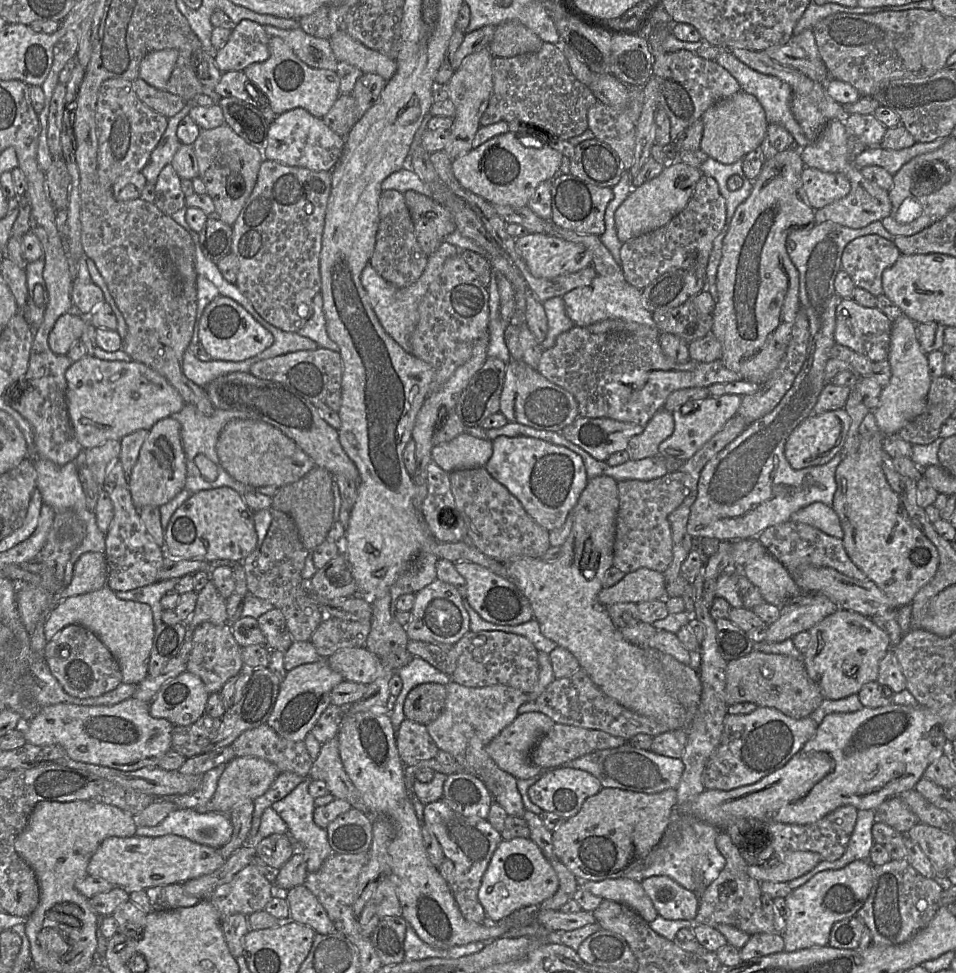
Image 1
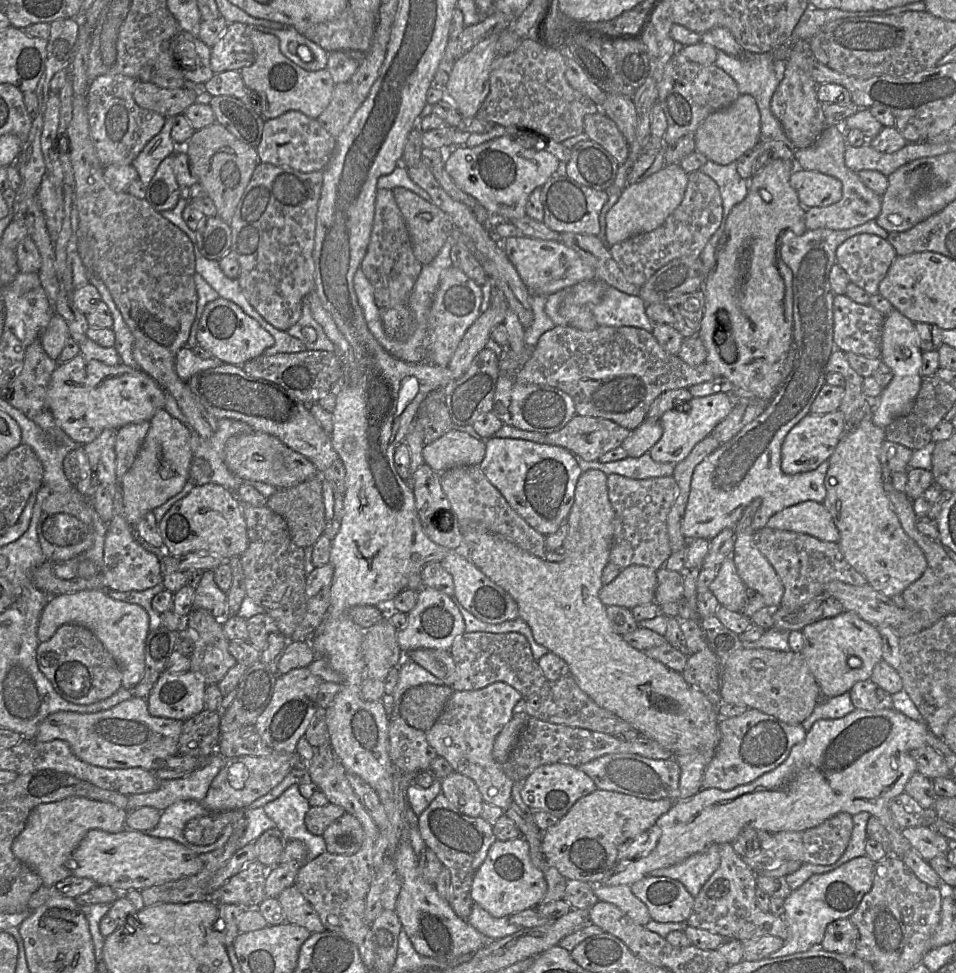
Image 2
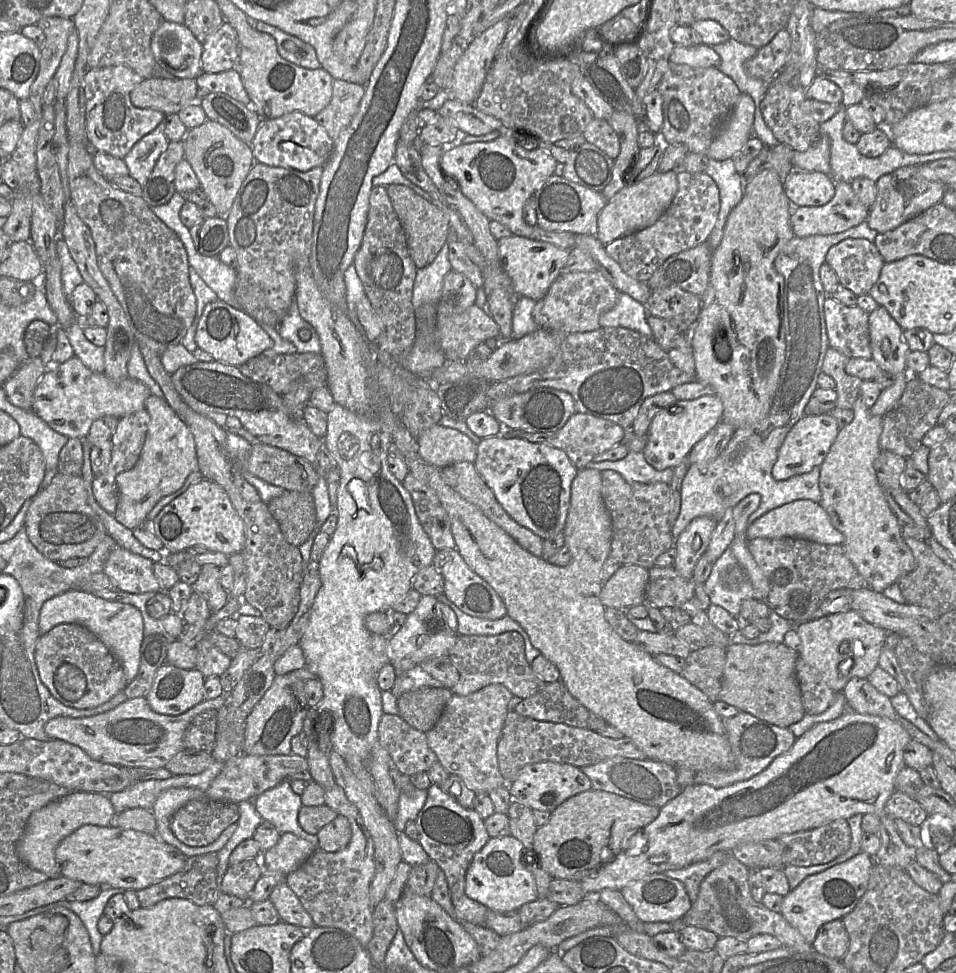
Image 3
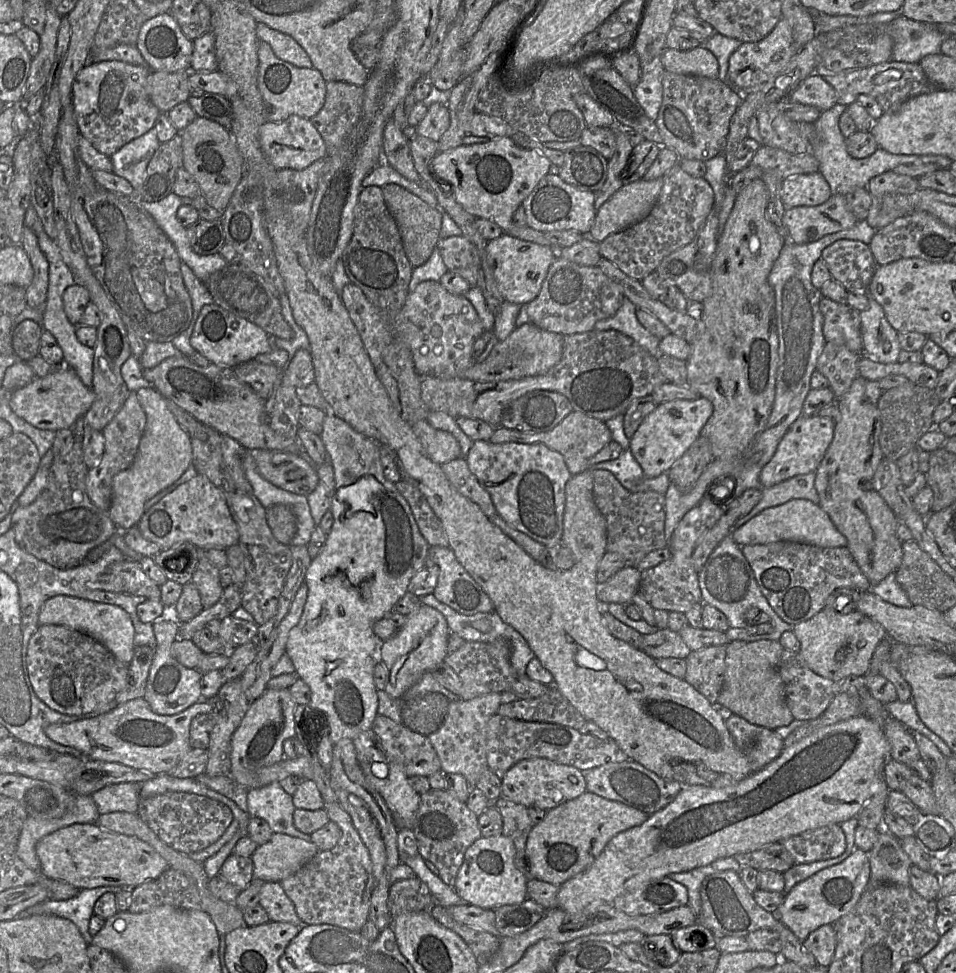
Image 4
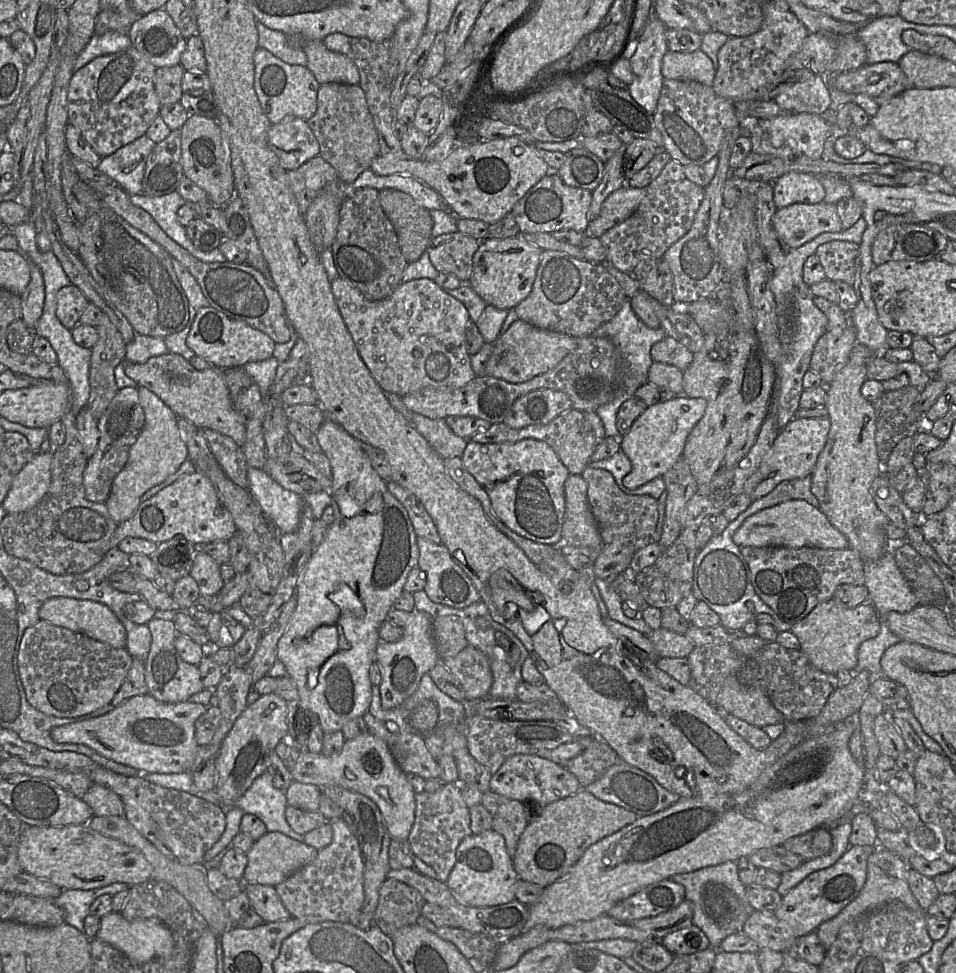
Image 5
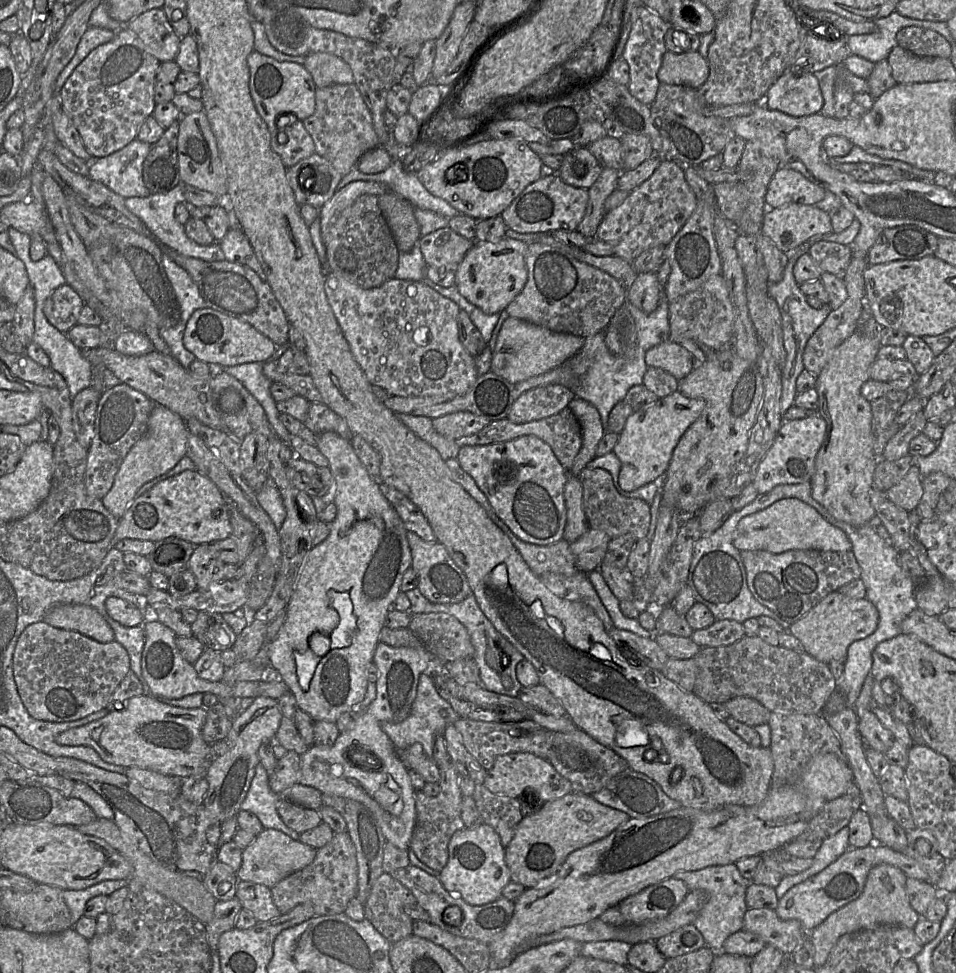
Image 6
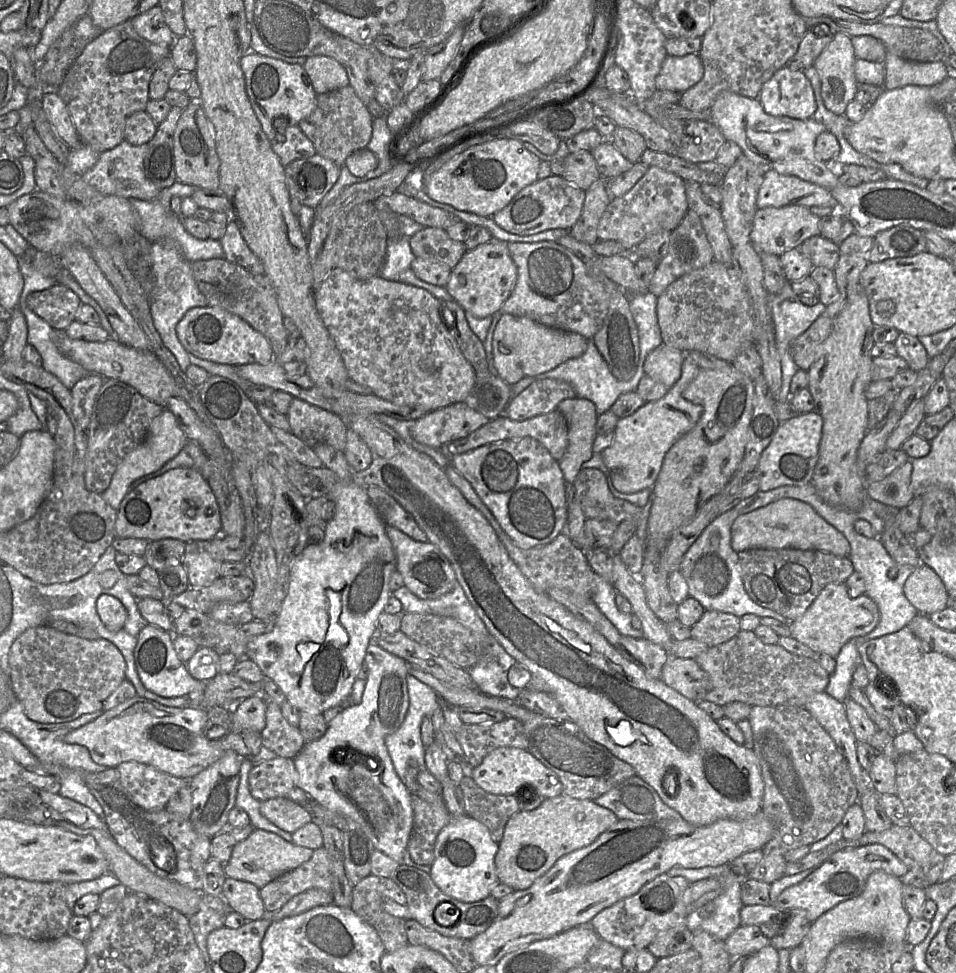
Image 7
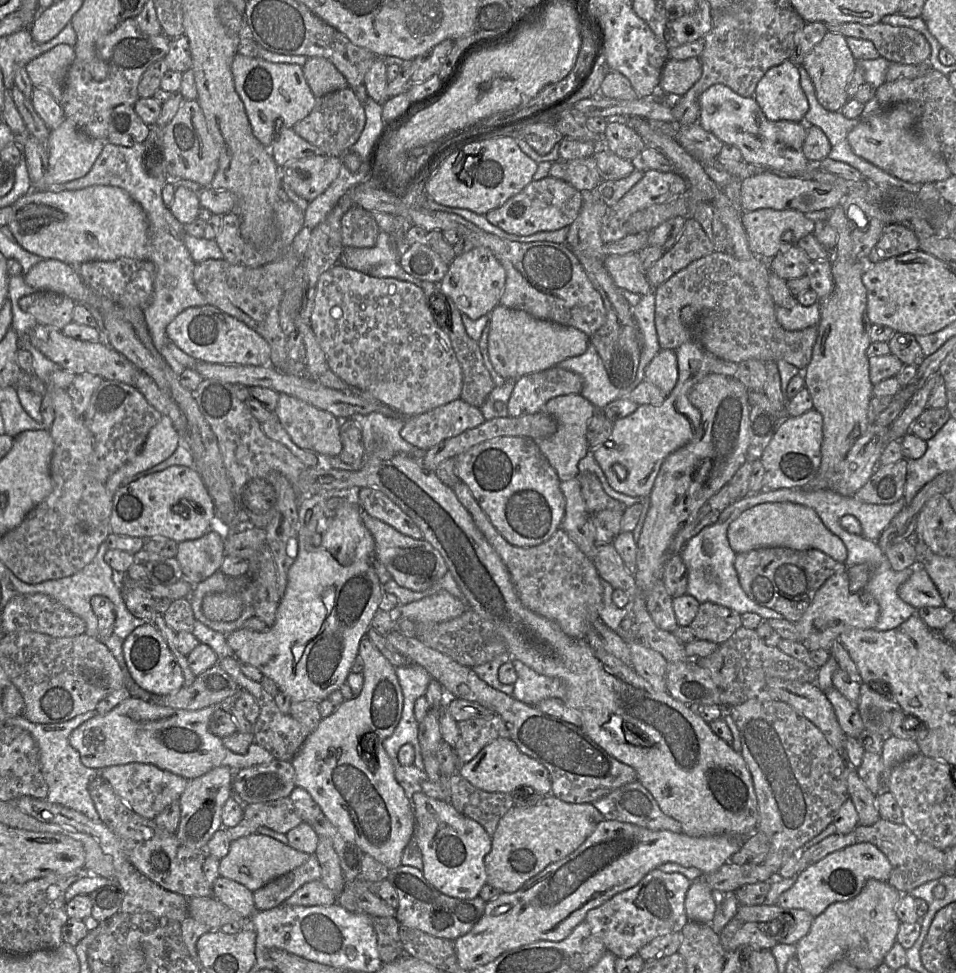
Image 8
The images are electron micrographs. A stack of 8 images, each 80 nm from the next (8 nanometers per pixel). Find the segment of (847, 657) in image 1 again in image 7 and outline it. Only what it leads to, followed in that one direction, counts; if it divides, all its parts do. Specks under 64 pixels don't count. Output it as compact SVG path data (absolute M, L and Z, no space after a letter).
M830 583L818 595L807 611L790 622L791 637L808 646L816 654L835 658L852 638L870 633L879 622L879 609L867 595L851 598L845 583Z

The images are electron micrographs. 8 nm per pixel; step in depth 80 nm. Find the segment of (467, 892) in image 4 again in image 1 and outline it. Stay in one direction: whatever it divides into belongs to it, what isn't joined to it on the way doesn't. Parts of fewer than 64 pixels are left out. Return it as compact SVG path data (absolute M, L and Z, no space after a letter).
M530 838L502 840L485 871L478 891L478 899L486 917L499 921L514 911L527 906L539 906L554 895L559 880L555 870L541 849Z

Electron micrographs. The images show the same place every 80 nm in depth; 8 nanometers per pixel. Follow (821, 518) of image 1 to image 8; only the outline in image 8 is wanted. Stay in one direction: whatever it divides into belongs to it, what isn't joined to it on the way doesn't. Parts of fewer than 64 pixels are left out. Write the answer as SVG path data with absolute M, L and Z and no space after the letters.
M766 502L744 511L728 526L727 538L736 554L784 547L794 550L818 549L838 562L847 559L845 544L826 528L815 510L793 502Z

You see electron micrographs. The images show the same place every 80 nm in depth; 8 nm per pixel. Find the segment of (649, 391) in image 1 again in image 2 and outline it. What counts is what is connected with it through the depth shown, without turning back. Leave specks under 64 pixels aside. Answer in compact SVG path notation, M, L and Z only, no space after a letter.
M556 325L540 337L529 360L515 373L519 383L548 385L570 395L577 415L608 419L630 431L646 420L651 404L663 392L715 378L708 364L690 366L666 352L653 333L631 326L584 331Z

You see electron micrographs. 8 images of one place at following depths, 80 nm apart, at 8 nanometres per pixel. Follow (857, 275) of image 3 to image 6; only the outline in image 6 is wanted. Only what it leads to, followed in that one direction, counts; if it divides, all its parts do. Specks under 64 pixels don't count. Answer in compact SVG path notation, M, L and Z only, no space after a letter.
M821 240L811 245L808 254L822 272L831 273L843 278L850 263L853 248L827 240Z

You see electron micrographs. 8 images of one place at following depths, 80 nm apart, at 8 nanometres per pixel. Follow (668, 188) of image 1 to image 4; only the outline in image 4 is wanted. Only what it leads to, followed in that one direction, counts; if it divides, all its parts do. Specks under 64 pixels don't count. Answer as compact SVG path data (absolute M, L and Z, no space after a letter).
M662 177L624 184L598 209L589 237L601 243L609 235L644 219L657 201L662 186Z

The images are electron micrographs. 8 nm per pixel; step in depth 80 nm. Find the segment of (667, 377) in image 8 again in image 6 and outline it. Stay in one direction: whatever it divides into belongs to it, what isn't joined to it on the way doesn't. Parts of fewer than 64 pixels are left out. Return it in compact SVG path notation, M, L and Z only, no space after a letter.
M670 340L650 348L645 355L648 367L660 368L681 381L695 367L692 354L681 344Z

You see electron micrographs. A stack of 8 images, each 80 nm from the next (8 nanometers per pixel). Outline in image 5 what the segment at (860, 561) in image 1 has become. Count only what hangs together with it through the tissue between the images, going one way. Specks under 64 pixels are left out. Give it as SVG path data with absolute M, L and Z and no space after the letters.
M856 343L847 363L837 372L830 384L824 385L827 394L824 407L828 411L831 426L826 444L819 454L811 474L811 492L819 502L819 510L847 538L849 547L859 555L864 564L879 560L890 550L892 545L884 531L884 527L890 522L877 507L871 493L874 480L883 472L882 462L879 459L875 443L875 411L872 403L868 402L861 393L861 387L868 379L866 364L873 355L865 346Z

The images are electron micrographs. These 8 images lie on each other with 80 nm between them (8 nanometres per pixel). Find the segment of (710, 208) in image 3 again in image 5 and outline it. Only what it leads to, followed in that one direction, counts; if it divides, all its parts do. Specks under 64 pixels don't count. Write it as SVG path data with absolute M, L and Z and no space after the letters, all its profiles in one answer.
M671 159L659 176L646 187L646 195L634 213L599 238L607 251L606 261L618 270L631 274L640 262L661 259L665 252L691 229L703 197L704 188L688 180L683 165Z

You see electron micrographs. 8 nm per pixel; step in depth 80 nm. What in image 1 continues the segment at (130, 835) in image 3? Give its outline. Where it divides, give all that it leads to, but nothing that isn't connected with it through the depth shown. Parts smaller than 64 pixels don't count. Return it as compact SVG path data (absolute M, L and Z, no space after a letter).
M166 834L158 837L108 837L89 860L87 873L101 877L115 887L131 890L184 883L220 868L224 859L218 848L193 842L185 837Z

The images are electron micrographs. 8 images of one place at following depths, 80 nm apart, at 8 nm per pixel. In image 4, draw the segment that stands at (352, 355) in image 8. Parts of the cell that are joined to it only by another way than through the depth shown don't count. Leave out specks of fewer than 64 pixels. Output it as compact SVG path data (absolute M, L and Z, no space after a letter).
M433 280L420 282L408 294L404 306L393 320L389 320L359 287L351 283L341 290L340 299L356 326L375 369L382 362L384 349L398 337L409 346L418 375L462 378L463 372L474 360L473 344L485 332L472 303L464 296L450 293Z

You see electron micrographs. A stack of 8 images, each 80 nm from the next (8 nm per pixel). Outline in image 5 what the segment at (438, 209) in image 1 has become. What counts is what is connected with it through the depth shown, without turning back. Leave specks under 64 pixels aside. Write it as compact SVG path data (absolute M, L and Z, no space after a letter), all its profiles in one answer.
M393 188L381 189L379 200L394 226L405 259L408 263L417 261L433 238L430 211L420 206L411 195Z

